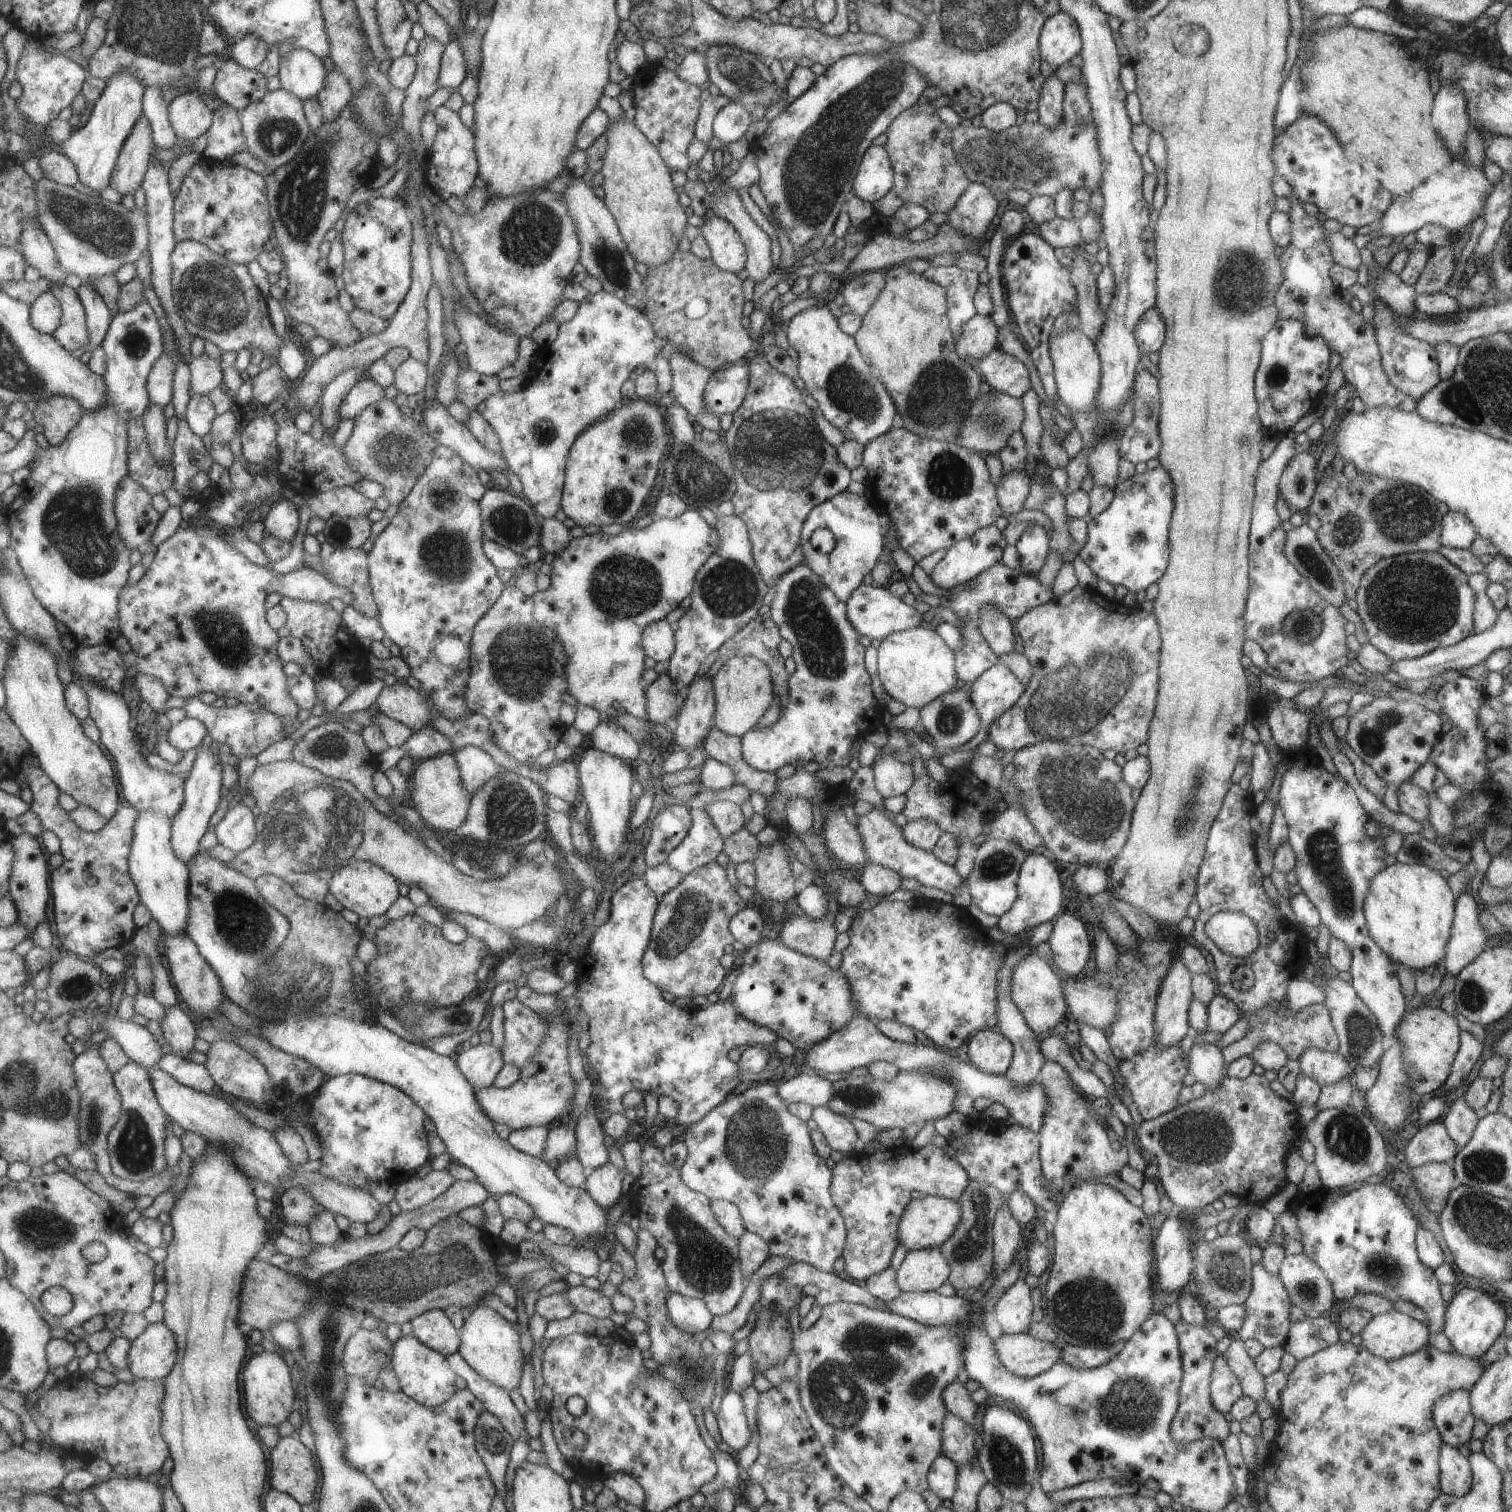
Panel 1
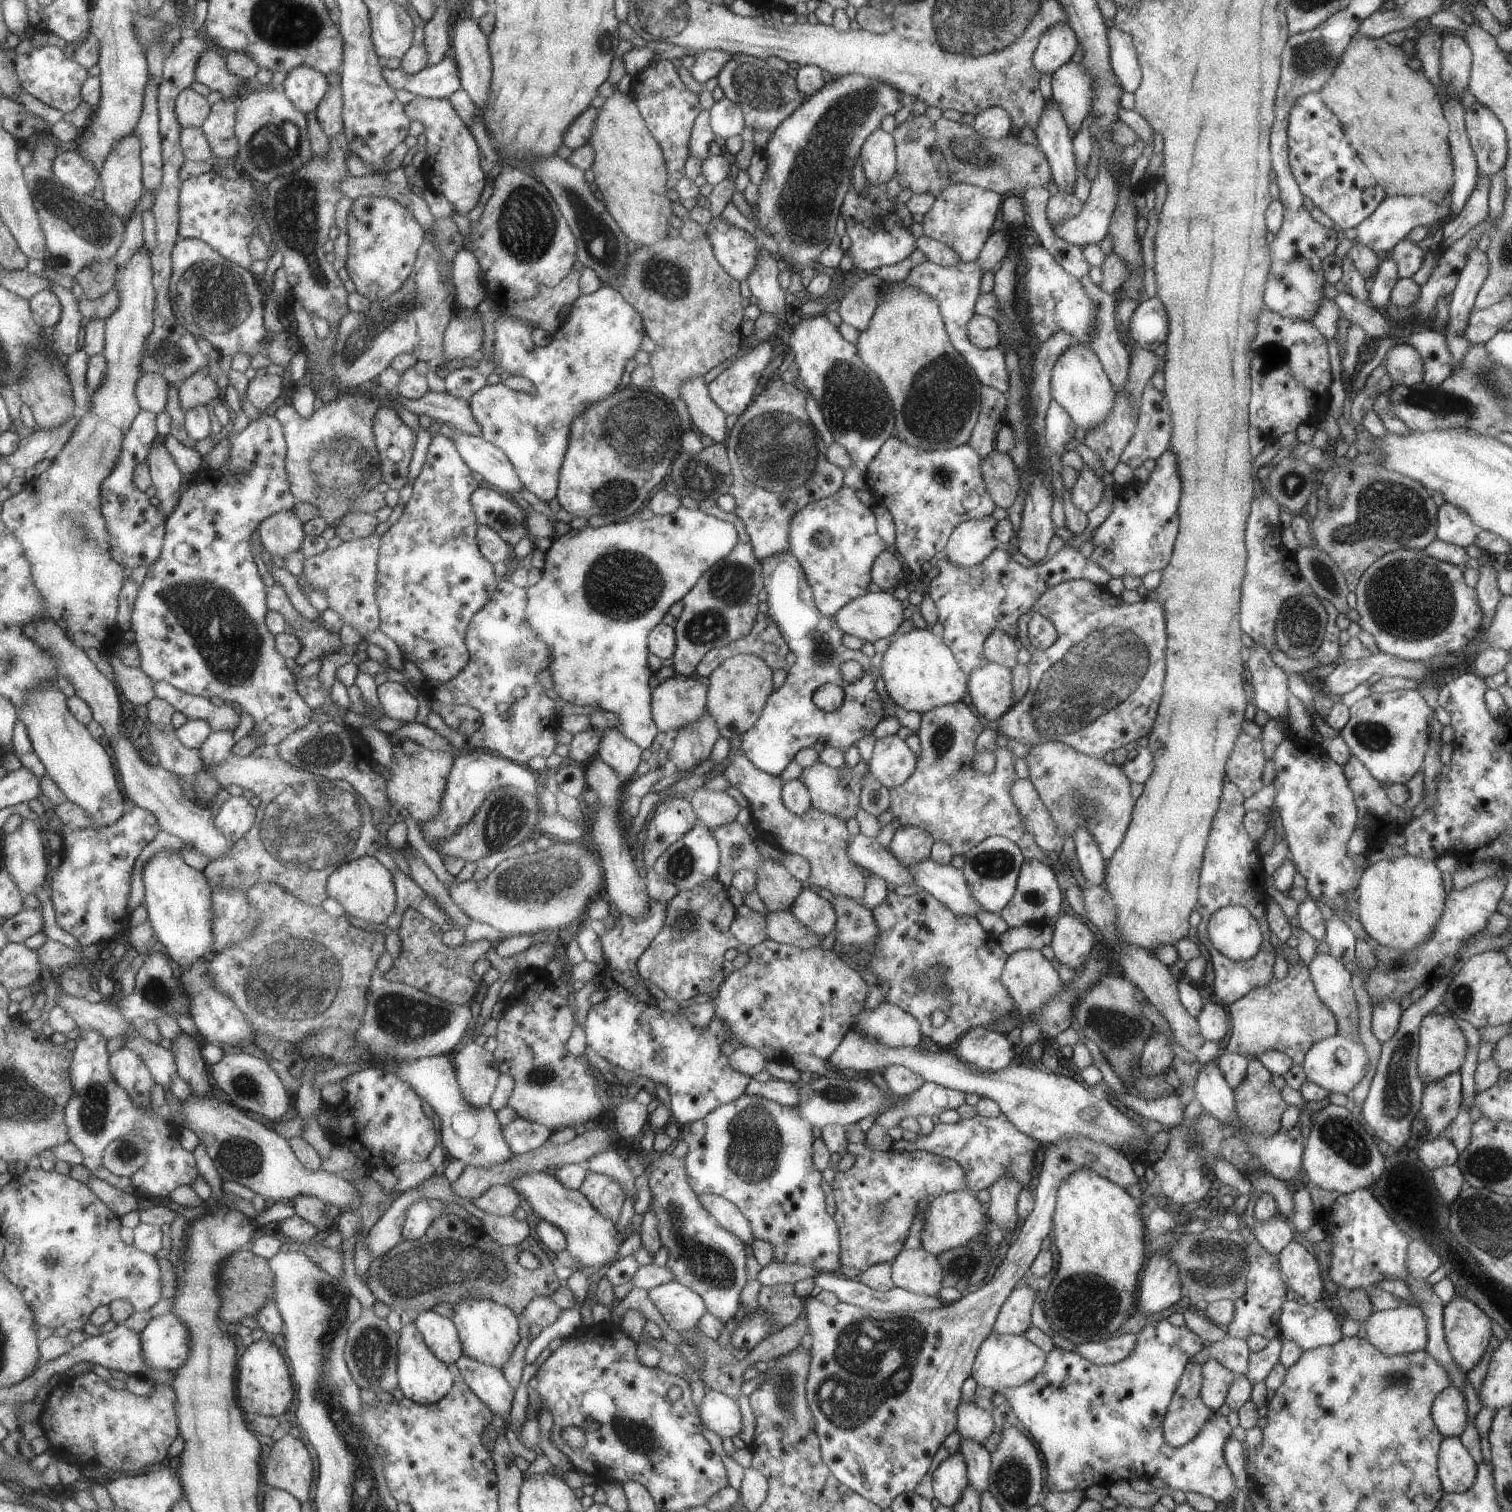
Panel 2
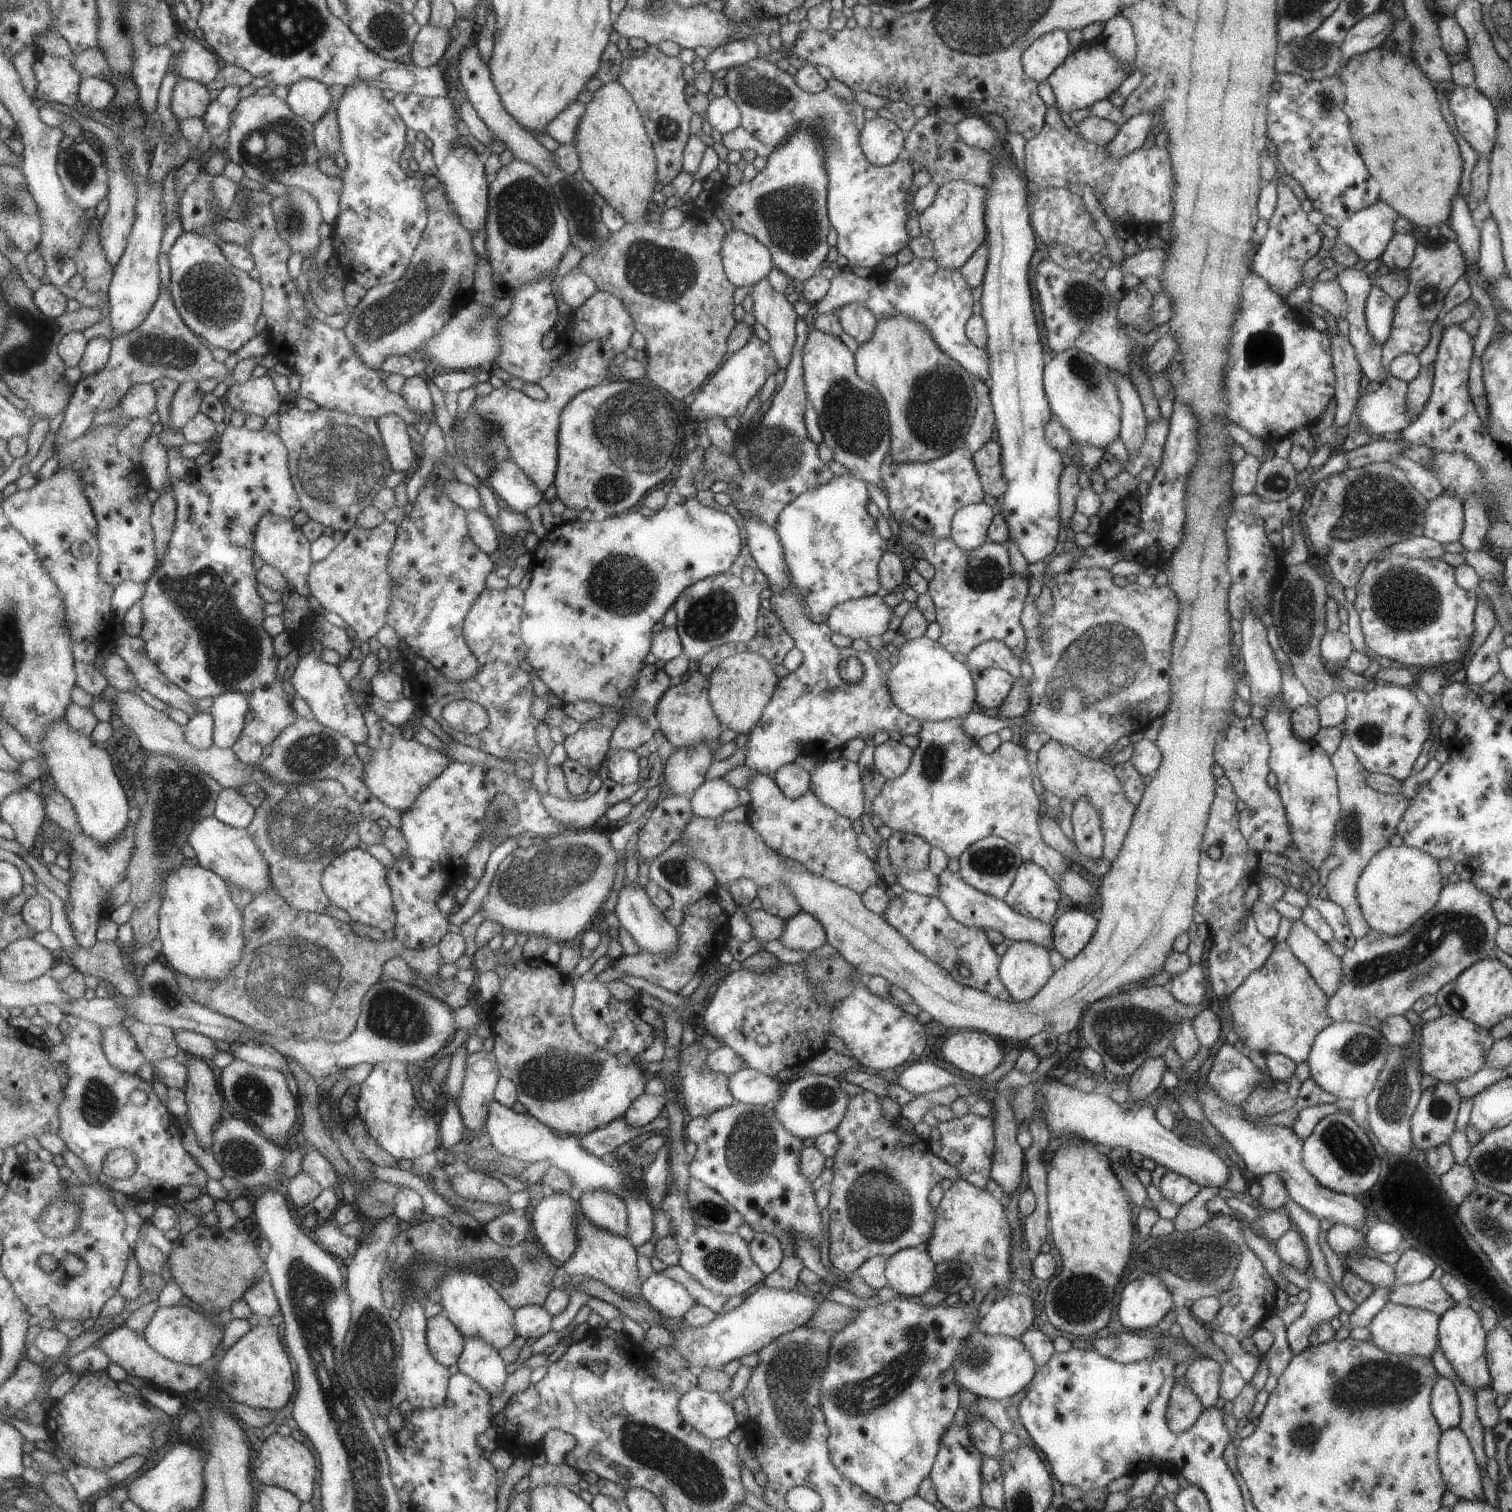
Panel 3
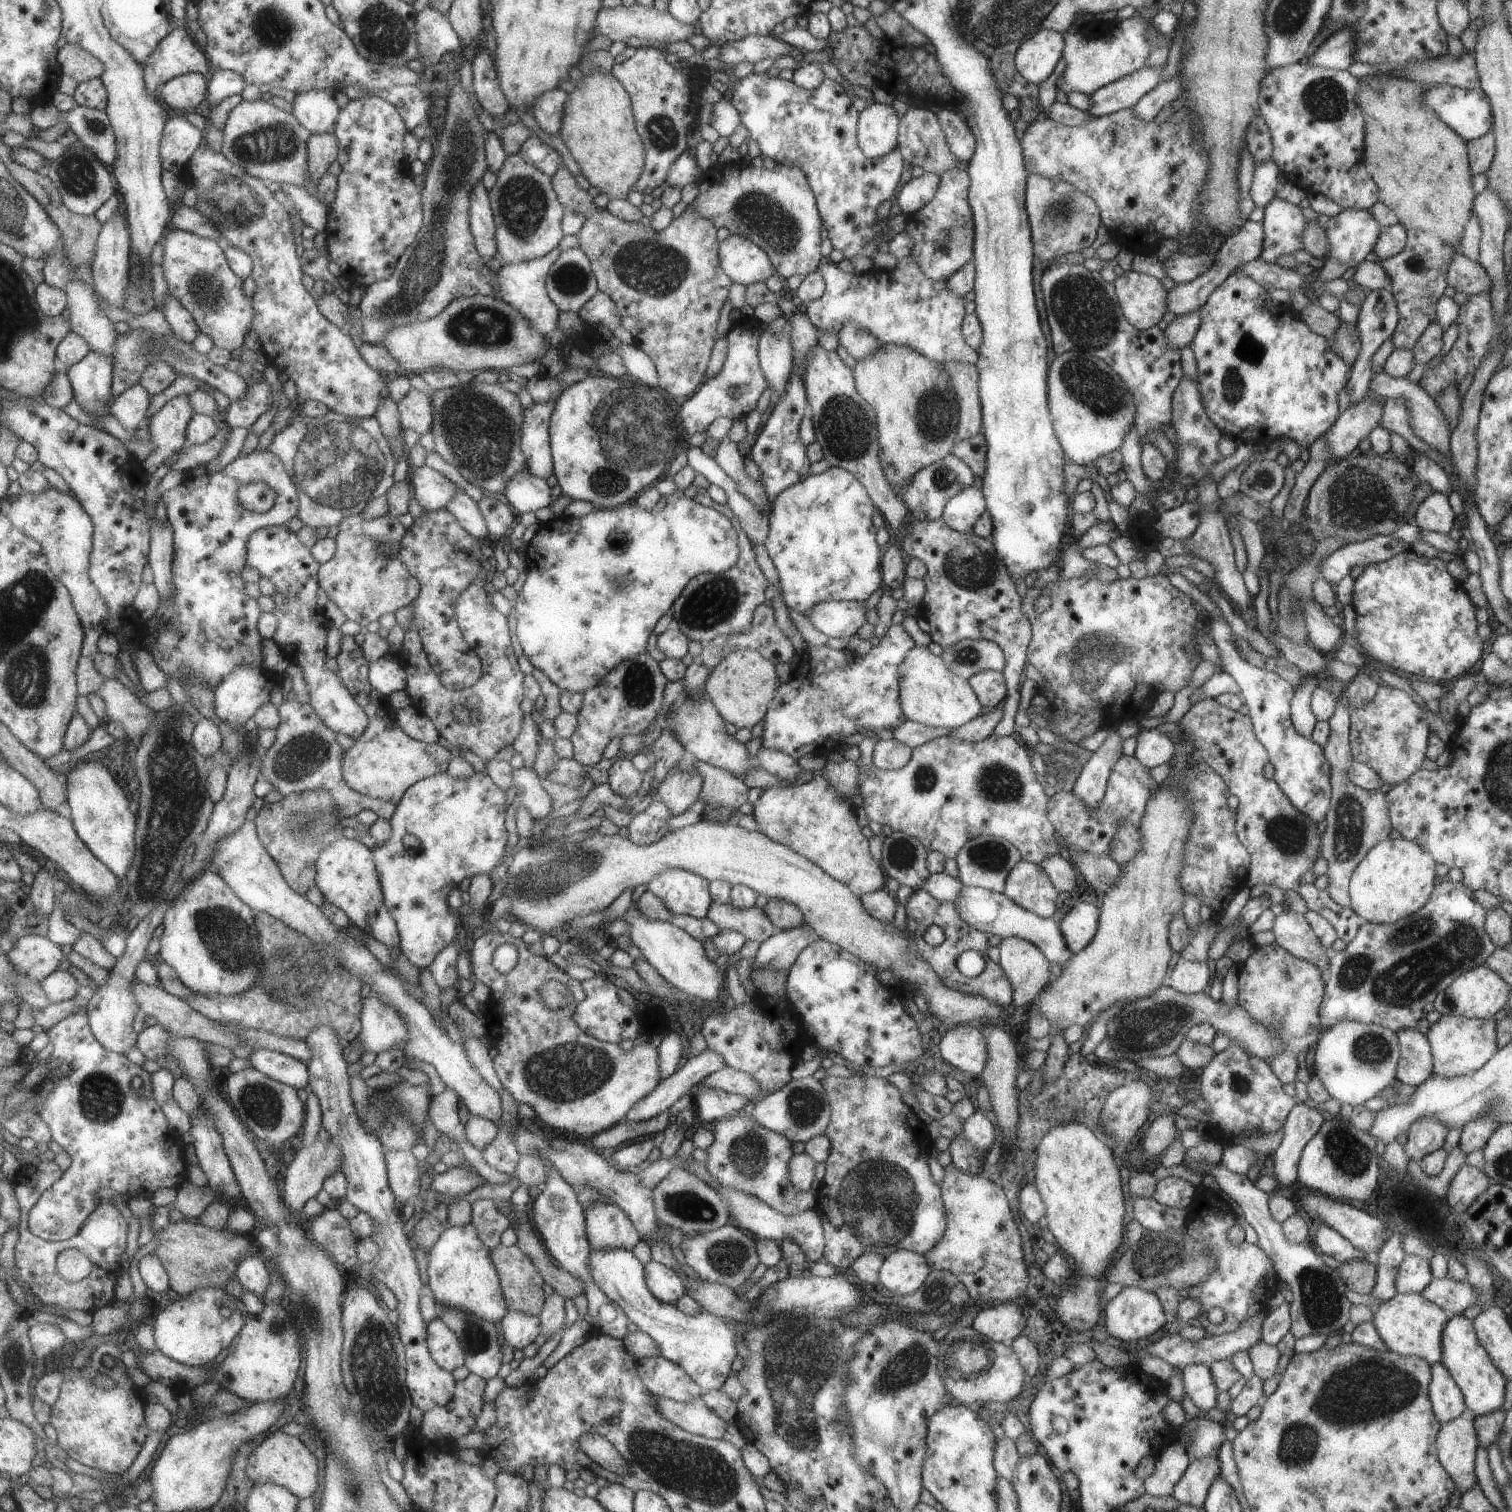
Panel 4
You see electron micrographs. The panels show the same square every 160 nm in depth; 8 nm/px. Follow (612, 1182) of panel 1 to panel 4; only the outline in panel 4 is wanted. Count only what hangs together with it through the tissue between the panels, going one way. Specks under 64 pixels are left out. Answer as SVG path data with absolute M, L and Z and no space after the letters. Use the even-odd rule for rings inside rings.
M595 1201L584 1208L590 1250L631 1250L641 1239L633 1223L615 1203Z

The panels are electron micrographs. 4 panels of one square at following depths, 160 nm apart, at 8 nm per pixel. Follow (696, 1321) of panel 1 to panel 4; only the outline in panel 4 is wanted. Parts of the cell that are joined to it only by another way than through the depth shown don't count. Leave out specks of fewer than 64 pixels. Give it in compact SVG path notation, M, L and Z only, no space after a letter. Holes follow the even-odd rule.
M650 1260L644 1265L644 1277L649 1292L662 1303L675 1305L677 1299L686 1293L679 1275L655 1261Z

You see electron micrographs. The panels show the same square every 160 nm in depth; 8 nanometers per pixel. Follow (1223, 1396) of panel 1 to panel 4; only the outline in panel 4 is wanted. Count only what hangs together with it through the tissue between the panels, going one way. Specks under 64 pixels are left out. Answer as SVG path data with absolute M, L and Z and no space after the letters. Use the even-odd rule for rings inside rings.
M1203 1363L1184 1366L1182 1381L1184 1392L1189 1396L1192 1403L1201 1412L1208 1411L1215 1406L1215 1396L1219 1393L1212 1379L1209 1367Z

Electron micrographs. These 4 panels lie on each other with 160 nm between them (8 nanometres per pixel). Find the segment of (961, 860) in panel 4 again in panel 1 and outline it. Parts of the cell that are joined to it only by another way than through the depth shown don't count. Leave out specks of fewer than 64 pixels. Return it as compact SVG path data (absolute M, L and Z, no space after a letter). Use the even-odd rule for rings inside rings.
M987 839L980 844L975 852L972 869L963 880L968 886L973 903L981 912L1000 917L1010 910L1017 898L1018 872L1026 856L1027 853L1016 844L1001 839Z

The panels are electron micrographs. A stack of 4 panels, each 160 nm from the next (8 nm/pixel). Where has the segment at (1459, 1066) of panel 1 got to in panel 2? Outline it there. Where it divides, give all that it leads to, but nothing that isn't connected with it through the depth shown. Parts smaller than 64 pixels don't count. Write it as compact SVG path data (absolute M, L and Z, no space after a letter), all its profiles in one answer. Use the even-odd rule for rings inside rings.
M1459 1070L1424 1085L1420 1098L1419 1114L1430 1133L1439 1135L1451 1122L1460 1107L1461 1081Z

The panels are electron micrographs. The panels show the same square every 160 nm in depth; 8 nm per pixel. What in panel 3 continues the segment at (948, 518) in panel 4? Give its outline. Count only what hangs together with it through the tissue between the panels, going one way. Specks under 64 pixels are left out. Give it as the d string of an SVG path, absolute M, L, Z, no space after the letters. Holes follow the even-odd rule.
M983 501L961 507L952 516L950 539L960 549L970 551L985 542L991 542L987 529L993 518L993 510Z

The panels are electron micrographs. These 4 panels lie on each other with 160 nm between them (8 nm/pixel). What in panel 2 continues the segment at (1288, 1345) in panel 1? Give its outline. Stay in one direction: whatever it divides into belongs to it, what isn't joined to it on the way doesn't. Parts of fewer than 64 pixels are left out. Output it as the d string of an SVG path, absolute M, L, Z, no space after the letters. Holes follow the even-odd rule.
M1324 1299L1305 1305L1298 1304L1294 1301L1285 1301L1282 1305L1281 1314L1278 1320L1279 1338L1284 1341L1293 1341L1302 1351L1308 1351L1317 1347L1333 1344L1341 1337L1339 1322L1327 1309Z

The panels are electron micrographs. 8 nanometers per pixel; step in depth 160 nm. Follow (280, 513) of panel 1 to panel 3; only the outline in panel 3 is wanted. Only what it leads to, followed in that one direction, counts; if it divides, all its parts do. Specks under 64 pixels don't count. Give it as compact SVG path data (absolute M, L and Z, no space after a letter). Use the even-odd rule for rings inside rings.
M275 513L265 514L256 532L256 550L265 564L277 568L289 582L294 584L297 593L305 598L309 596L307 576L312 566L311 543L294 518L277 516Z

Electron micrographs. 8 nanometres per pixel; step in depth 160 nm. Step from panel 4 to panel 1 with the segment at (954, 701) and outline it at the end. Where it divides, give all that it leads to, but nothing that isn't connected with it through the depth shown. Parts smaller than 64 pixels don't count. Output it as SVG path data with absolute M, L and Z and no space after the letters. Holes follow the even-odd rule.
M919 626L888 634L880 640L876 652L877 677L885 692L906 707L920 709L960 684L954 669L954 652L929 629Z

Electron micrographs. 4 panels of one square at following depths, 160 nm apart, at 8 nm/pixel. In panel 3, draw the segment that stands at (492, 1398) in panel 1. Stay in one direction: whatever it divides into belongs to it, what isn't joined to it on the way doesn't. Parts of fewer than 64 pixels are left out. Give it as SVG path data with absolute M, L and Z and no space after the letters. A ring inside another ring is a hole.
M464 1339L463 1350L456 1360L458 1371L476 1382L482 1389L489 1392L490 1396L501 1394L504 1389L506 1378L505 1363L501 1360L499 1353L481 1339Z

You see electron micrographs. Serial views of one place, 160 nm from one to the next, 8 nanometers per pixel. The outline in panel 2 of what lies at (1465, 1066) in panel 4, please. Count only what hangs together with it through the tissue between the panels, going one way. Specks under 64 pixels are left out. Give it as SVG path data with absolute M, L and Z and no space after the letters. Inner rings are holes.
M1427 1013L1419 1026L1419 1049L1416 1058L1416 1071L1420 1081L1426 1085L1452 1072L1459 1070L1465 1054L1465 1038L1457 1027L1454 1018L1449 1015Z

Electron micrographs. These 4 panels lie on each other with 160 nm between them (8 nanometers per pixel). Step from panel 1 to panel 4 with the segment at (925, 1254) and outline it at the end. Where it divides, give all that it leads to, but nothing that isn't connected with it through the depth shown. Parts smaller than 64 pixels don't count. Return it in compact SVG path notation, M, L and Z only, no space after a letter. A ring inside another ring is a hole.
M897 1249L881 1263L878 1284L895 1295L905 1296L923 1284L930 1269L922 1253Z

